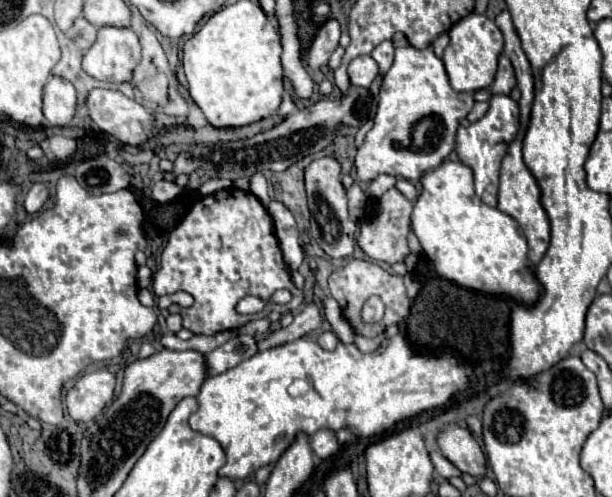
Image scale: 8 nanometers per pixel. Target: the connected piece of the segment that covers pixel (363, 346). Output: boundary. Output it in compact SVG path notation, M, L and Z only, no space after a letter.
M356 335L356 339L354 339L354 345L356 345L356 347L358 347L362 353L372 353L372 351L378 347L380 339L382 339L382 335L378 335L378 337L374 337L374 339L366 339L366 337L360 337L360 335Z

